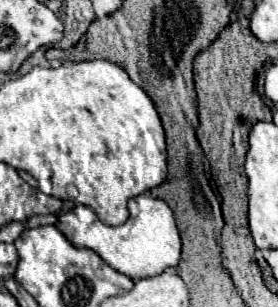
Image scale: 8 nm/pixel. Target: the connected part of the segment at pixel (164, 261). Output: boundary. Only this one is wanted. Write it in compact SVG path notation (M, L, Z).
M148 193L130 199L128 203L130 217L124 225L108 227L104 225L98 215L86 207L76 205L68 213L58 217L56 227L76 245L76 247L90 247L98 251L98 255L116 271L128 275L130 279L144 279L160 275L162 271L176 267L180 261L180 235L174 221L170 207Z

